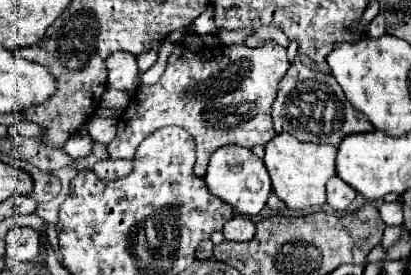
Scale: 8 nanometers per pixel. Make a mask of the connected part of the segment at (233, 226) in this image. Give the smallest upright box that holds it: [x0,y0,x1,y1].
[223,215,255,241]

